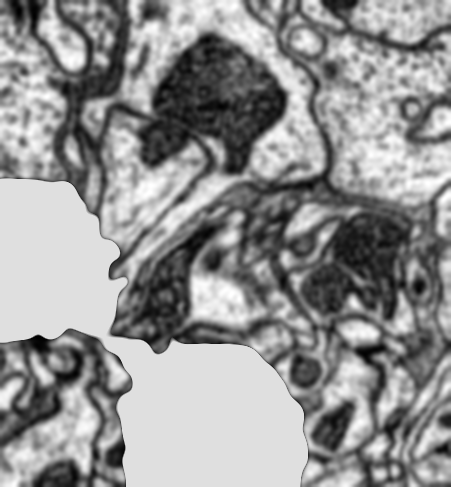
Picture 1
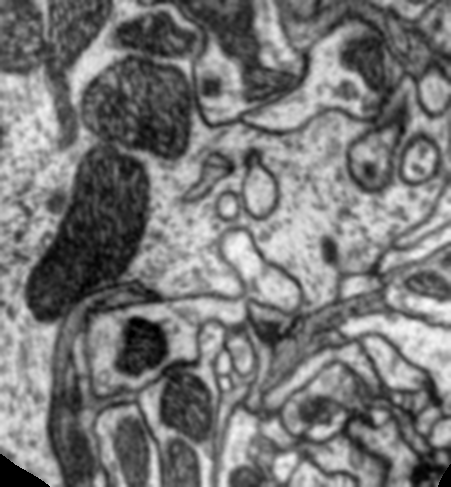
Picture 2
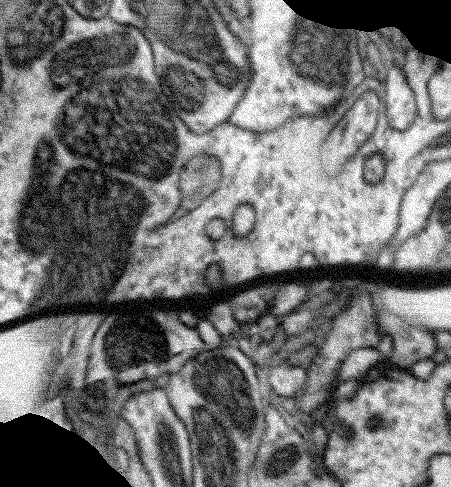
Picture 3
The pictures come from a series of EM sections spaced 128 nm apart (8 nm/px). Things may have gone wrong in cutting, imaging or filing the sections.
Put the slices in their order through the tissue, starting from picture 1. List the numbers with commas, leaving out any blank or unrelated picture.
1, 2, 3

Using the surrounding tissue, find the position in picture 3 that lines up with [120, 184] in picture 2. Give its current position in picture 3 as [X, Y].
[101, 207]

